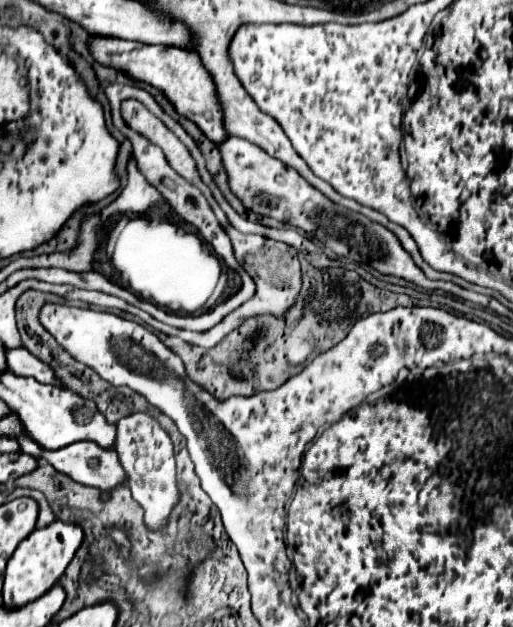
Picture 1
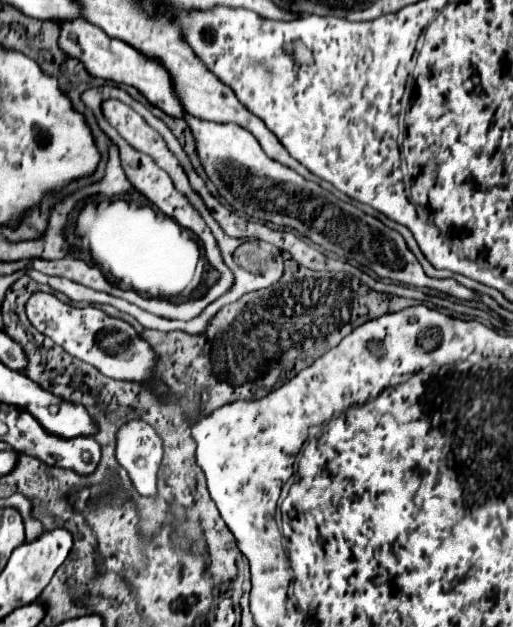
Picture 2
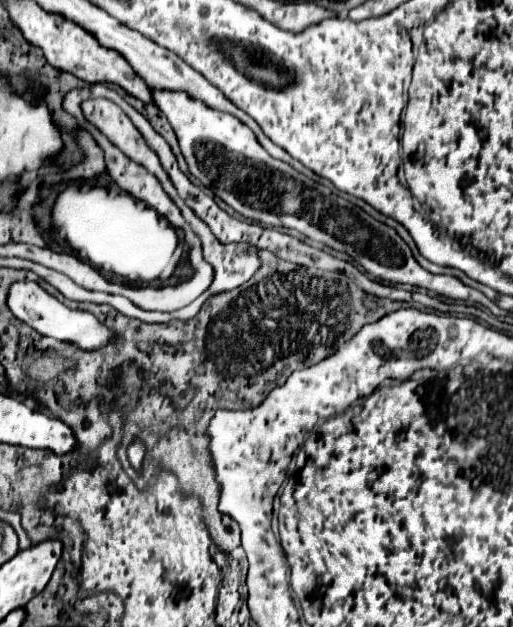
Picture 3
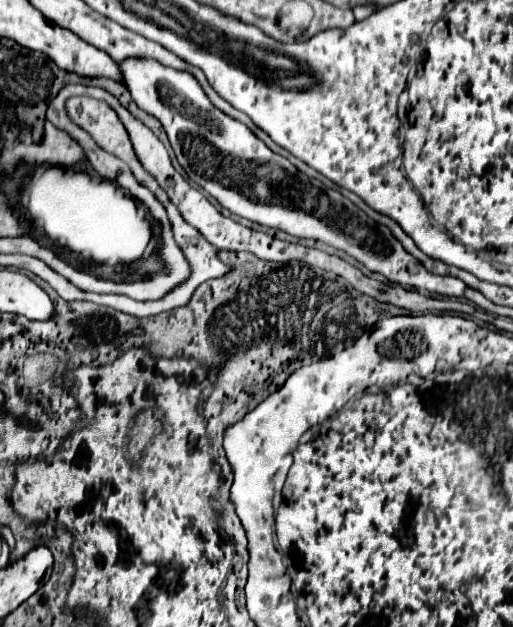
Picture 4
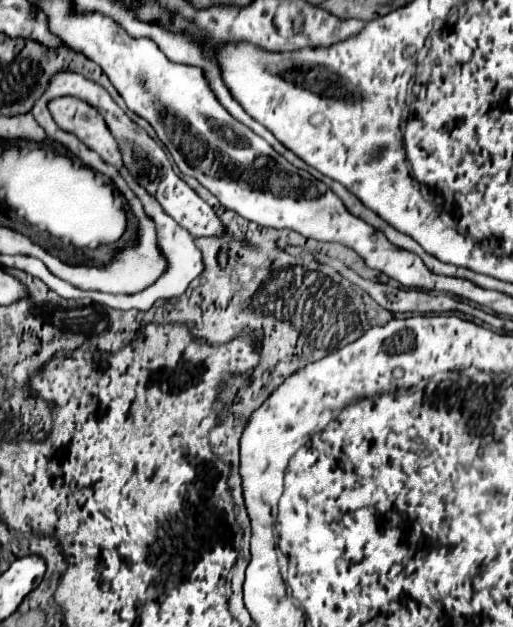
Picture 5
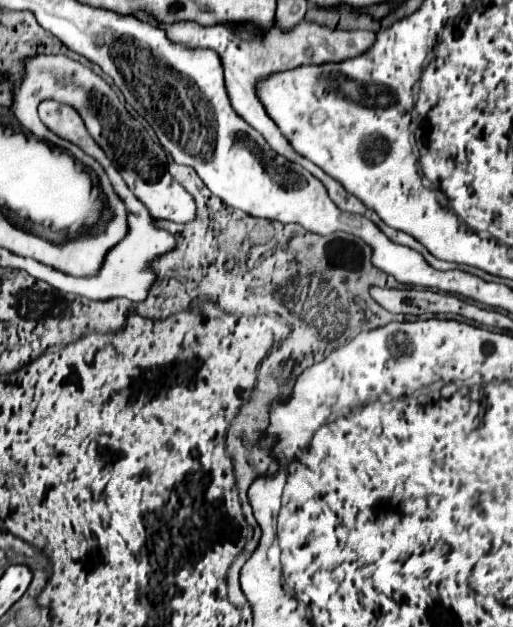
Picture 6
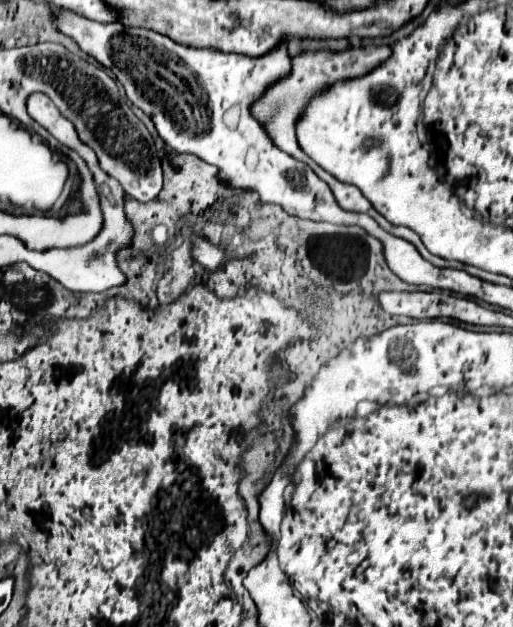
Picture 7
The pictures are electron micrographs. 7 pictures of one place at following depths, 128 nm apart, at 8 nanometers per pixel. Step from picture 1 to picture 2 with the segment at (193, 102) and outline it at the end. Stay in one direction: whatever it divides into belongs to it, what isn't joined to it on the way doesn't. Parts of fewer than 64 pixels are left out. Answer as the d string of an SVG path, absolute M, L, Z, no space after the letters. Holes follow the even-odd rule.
M72 20L72 22L62 22L62 34L60 34L60 48L78 58L86 70L104 80L114 80L118 84L128 84L138 88L150 104L158 106L166 114L174 118L184 118L184 104L180 104L180 98L176 96L176 88L172 88L172 76L168 78L168 70L160 64L160 60L148 60L142 52L136 52L130 44L124 44L122 40L106 36L106 32L100 32L94 24L88 24L86 20Z

